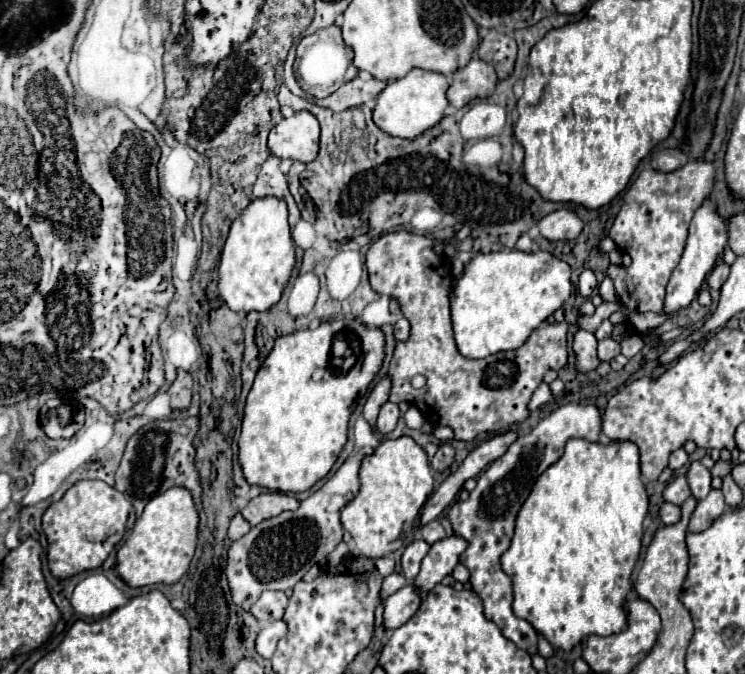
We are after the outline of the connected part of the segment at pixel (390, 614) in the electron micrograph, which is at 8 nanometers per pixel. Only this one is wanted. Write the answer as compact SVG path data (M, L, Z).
M406 583L402 589L392 593L384 603L384 625L386 629L396 629L404 625L420 607L422 591L414 583Z

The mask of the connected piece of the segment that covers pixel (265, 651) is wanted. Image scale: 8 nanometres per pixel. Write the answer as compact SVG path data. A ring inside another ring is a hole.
M284 619L272 621L268 627L264 627L256 639L256 651L262 657L270 657L278 645L278 641L288 633L288 625Z

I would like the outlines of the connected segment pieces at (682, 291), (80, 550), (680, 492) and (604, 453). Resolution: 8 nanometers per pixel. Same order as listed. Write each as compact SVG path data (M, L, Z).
M708 197L700 205L700 209L694 213L694 219L690 223L686 249L682 253L682 259L680 259L678 267L672 271L672 277L670 277L670 283L668 283L668 289L666 289L664 311L678 311L682 307L688 307L696 299L704 279L714 269L714 263L716 263L718 255L724 251L726 241L728 241L728 225L726 225L724 217L720 217L714 199Z
M78 481L64 497L52 503L42 517L42 529L48 537L48 565L54 577L66 579L82 571L98 569L110 551L122 541L132 503L104 481Z
M686 475L674 477L674 479L666 485L666 489L664 489L664 499L666 499L668 503L672 503L672 505L678 505L678 507L682 507L684 501L686 501L690 495L692 495L692 493L690 493Z
M570 439L566 443L566 451L564 455L552 463L534 483L528 499L524 501L524 505L518 511L516 517L516 533L512 537L512 543L508 547L508 551L502 555L502 569L504 573L512 579L514 583L514 613L526 621L532 623L532 627L542 633L554 647L560 647L564 651L572 649L574 645L578 645L584 637L588 635L614 635L624 631L626 627L626 615L624 615L624 599L630 585L630 575L632 569L638 561L640 555L640 545L642 545L642 521L648 513L648 495L646 495L646 487L640 479L640 451L636 447L636 443L632 441L610 441L610 443L592 443L586 439Z

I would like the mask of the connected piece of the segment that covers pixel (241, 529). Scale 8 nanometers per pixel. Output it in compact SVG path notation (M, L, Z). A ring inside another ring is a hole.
M236 513L234 519L230 521L230 529L228 529L228 537L230 537L230 541L236 541L236 539L244 537L248 531L250 531L248 521L244 521L244 517L242 517L240 513Z

